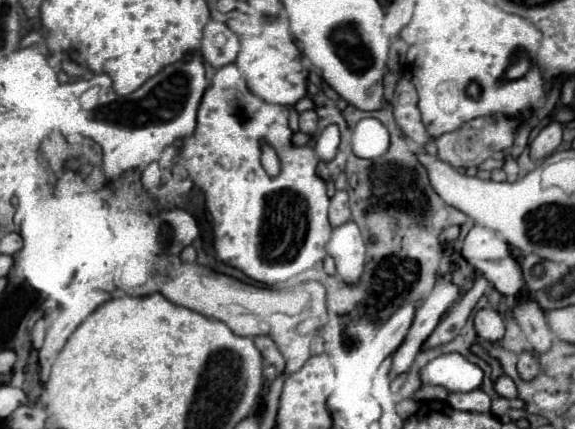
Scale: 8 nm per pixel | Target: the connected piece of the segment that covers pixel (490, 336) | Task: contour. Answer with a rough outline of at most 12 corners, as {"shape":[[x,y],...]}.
{"shape":[[495,309],[475,313],[481,339],[501,341],[505,321]]}

